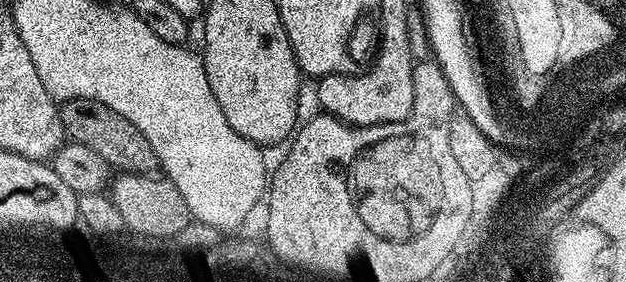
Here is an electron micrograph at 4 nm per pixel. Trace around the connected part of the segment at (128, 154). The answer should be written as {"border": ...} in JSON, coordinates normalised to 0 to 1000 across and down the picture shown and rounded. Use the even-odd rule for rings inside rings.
{"border":[[[117,351],[94,372],[94,418],[101,440],[101,468],[121,514],[142,521],[142,535],[155,535],[161,564],[176,585],[179,603],[198,613],[240,613],[254,599],[254,567],[238,521],[238,493],[200,422],[200,408],[187,408],[181,379],[149,351]]]}

